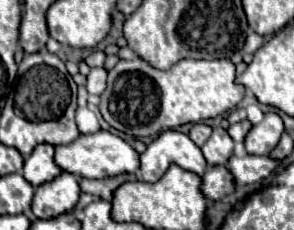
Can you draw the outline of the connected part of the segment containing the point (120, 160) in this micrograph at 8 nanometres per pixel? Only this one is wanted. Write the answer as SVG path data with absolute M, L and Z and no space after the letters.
M101 129L97 133L79 135L75 141L71 141L67 145L57 145L55 163L63 171L69 171L77 177L103 179L103 177L113 177L119 173L133 173L135 169L139 169L139 153L127 141L123 141L119 135L113 135L113 133Z

